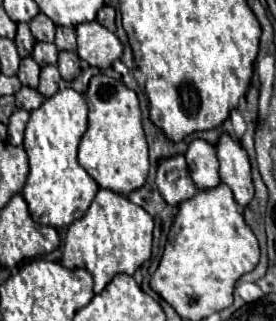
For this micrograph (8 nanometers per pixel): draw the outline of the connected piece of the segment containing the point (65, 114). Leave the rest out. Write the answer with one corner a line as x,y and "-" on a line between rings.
61,88
51,98
47,98
43,106
31,112
23,142
29,156
31,172
23,188
23,198
35,222
61,230
67,228
71,222
83,218
87,206
91,206
99,186
77,162
77,146
85,130
87,102
83,94
75,92
73,88

